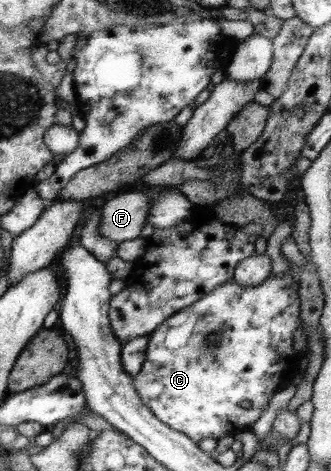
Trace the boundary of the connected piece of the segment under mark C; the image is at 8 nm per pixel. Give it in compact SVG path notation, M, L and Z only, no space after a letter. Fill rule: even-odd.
M290 269L283 277L270 274L262 284L253 287L240 286L235 280L228 281L216 287L211 293L207 293L199 301L196 301L187 308L183 308L183 311L175 312L164 323L161 323L156 331L153 331L149 335L142 368L134 378L139 397L159 421L166 423L175 431L180 431L188 435L197 444L199 441L203 441L203 439L219 440L230 434L234 435L240 431L250 430L257 419L263 415L263 411L267 409L274 393L286 388L290 384L291 379L297 373L301 372L299 369L299 361L301 361L303 356L296 353L295 347L293 346L293 334L299 326L302 326L302 319L300 318L301 304L298 294L299 284L295 281L295 277L296 274ZM242 401L249 401L251 407L242 407Z

